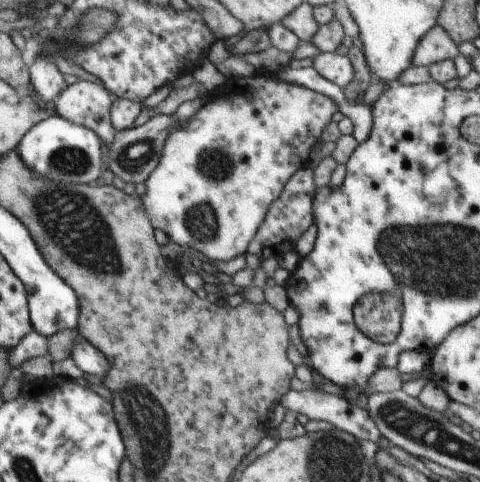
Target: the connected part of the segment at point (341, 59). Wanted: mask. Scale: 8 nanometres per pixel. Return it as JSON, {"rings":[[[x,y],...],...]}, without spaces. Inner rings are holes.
{"rings":[[[322,53],[313,58],[313,68],[329,82],[344,89],[352,83],[353,67],[347,56],[334,53]]]}

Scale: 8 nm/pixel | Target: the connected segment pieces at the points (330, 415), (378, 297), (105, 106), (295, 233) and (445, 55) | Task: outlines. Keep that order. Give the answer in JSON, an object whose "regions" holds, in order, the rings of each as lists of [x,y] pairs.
{"regions":[[[[307,387],[301,392],[290,390],[285,396],[280,398],[279,404],[285,409],[292,410],[292,412],[296,414],[304,414],[304,416],[308,416],[309,420],[329,422],[336,426],[336,428],[340,428],[340,430],[344,430],[360,440],[368,440],[368,442],[377,443],[381,437],[384,437],[378,431],[376,424],[374,424],[372,418],[368,415],[367,410],[348,404],[344,397],[334,396],[334,394],[326,394],[326,392],[313,390]]],[[[400,290],[397,294],[386,293],[364,296],[353,309],[357,328],[370,340],[390,344],[400,334],[403,306]]],[[[82,80],[62,90],[51,108],[53,113],[65,120],[96,128],[99,136],[110,145],[117,132],[112,125],[112,106],[114,98],[109,90],[100,84]]],[[[306,166],[300,168],[288,183],[284,186],[282,194],[272,202],[272,206],[268,208],[268,214],[262,222],[262,226],[258,228],[254,240],[248,246],[248,253],[258,256],[263,261],[274,257],[274,259],[282,258],[287,252],[295,250],[296,244],[302,234],[310,228],[312,224],[312,202],[315,196],[314,186],[314,168]]],[[[436,24],[430,32],[420,40],[412,66],[430,67],[432,64],[453,60],[459,54],[459,46],[448,36],[440,24]]]]}

